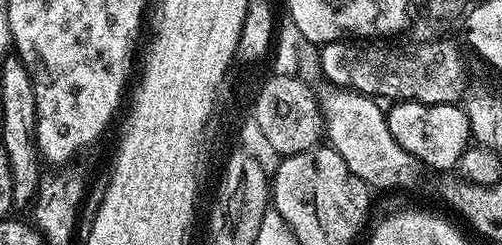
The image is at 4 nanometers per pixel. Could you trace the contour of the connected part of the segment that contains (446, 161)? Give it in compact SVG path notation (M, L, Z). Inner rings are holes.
M399 102L388 107L391 135L409 153L413 153L430 171L450 170L469 145L469 121L460 105L428 106L422 102Z

